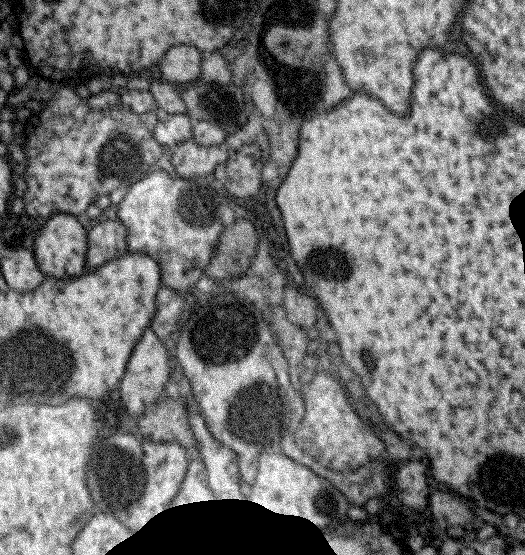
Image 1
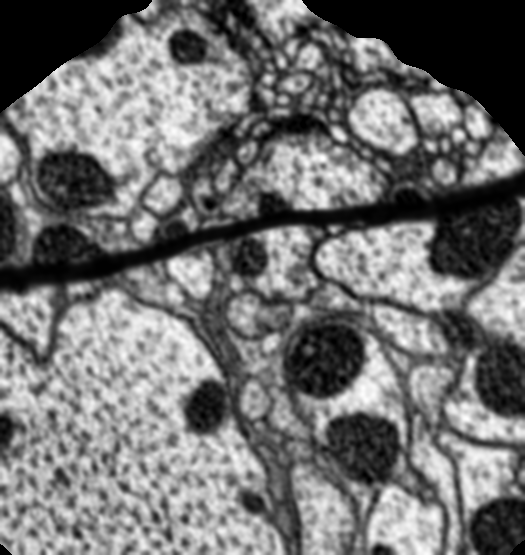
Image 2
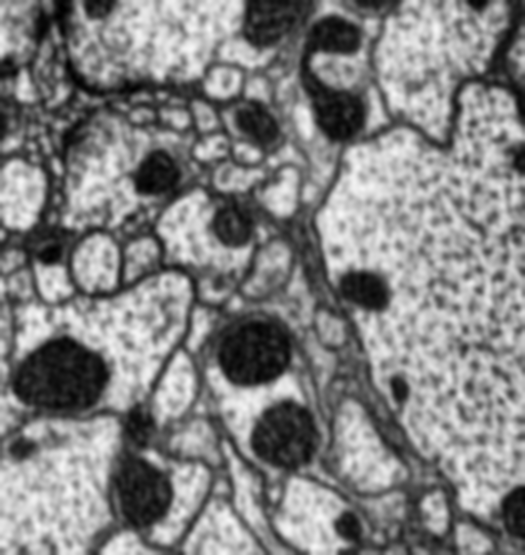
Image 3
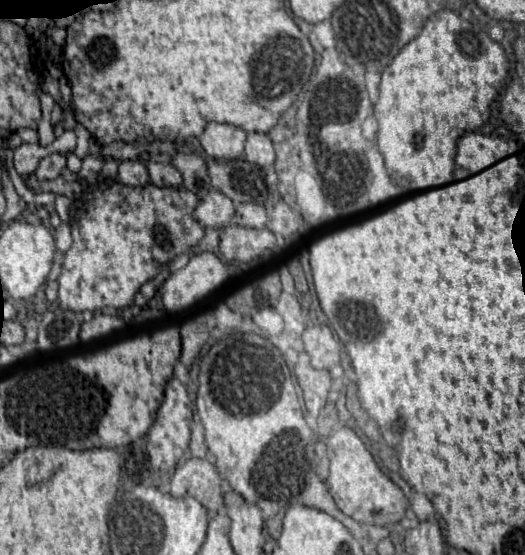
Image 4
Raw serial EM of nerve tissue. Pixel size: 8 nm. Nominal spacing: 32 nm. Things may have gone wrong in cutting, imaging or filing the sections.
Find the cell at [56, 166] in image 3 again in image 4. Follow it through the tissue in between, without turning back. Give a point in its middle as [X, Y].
[64, 237]

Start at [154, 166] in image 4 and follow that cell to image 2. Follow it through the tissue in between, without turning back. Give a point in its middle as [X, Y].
[223, 182]

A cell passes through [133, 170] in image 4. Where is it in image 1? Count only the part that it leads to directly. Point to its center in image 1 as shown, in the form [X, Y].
[101, 101]

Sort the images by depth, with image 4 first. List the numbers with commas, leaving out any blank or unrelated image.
4, 2, 3, 1

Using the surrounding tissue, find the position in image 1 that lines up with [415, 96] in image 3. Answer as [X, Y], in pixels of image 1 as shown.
[374, 69]

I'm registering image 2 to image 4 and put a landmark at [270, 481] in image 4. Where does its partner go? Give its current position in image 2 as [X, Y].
[379, 445]

